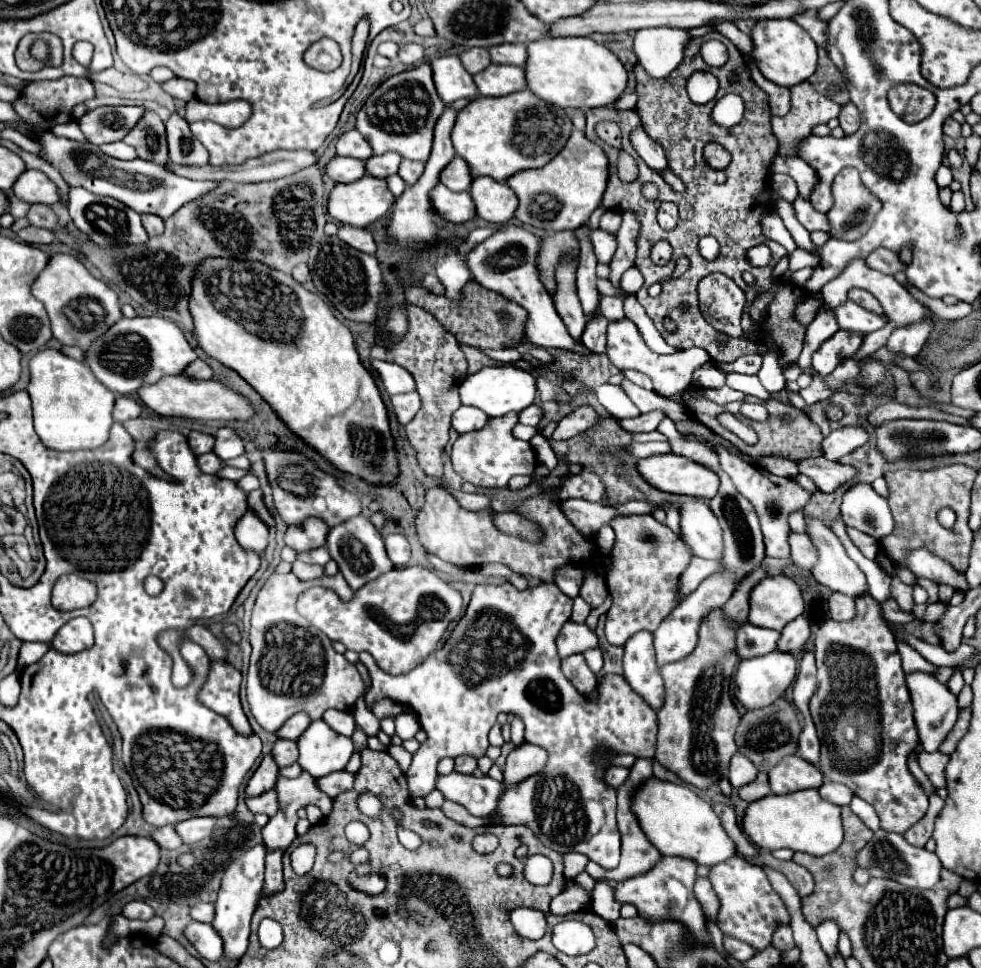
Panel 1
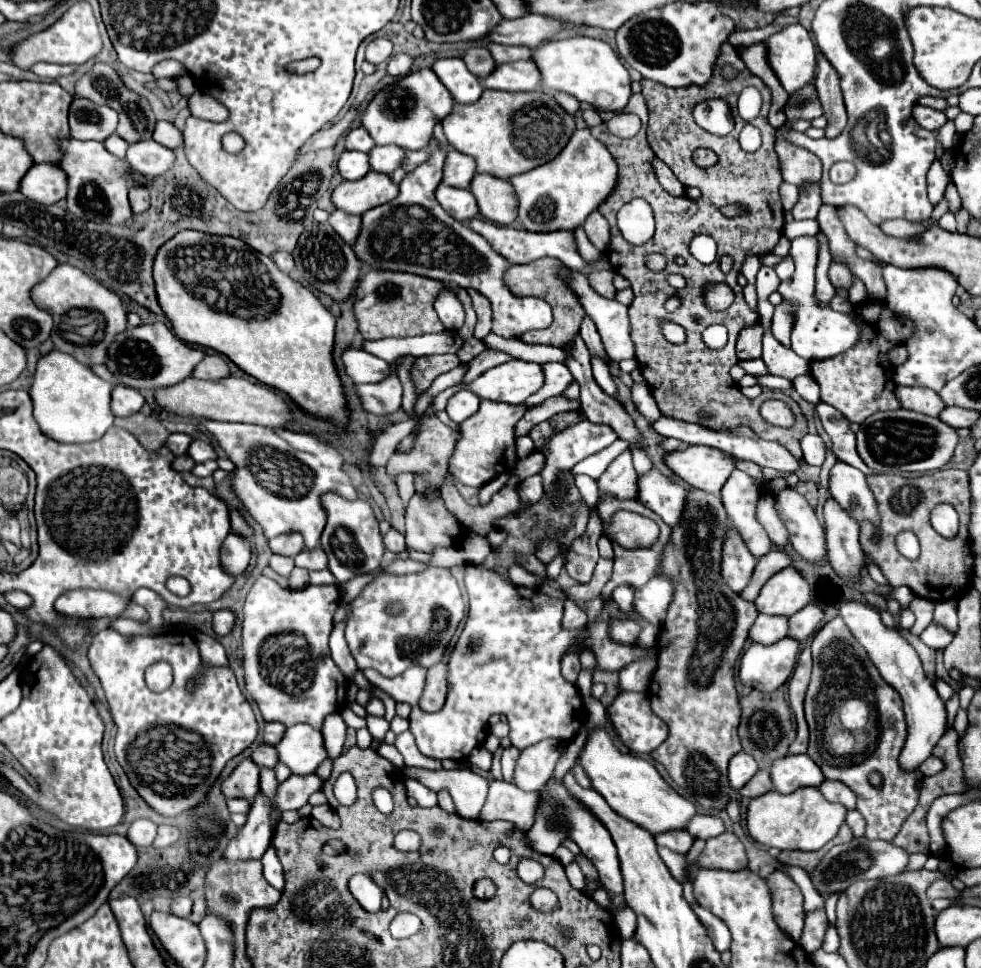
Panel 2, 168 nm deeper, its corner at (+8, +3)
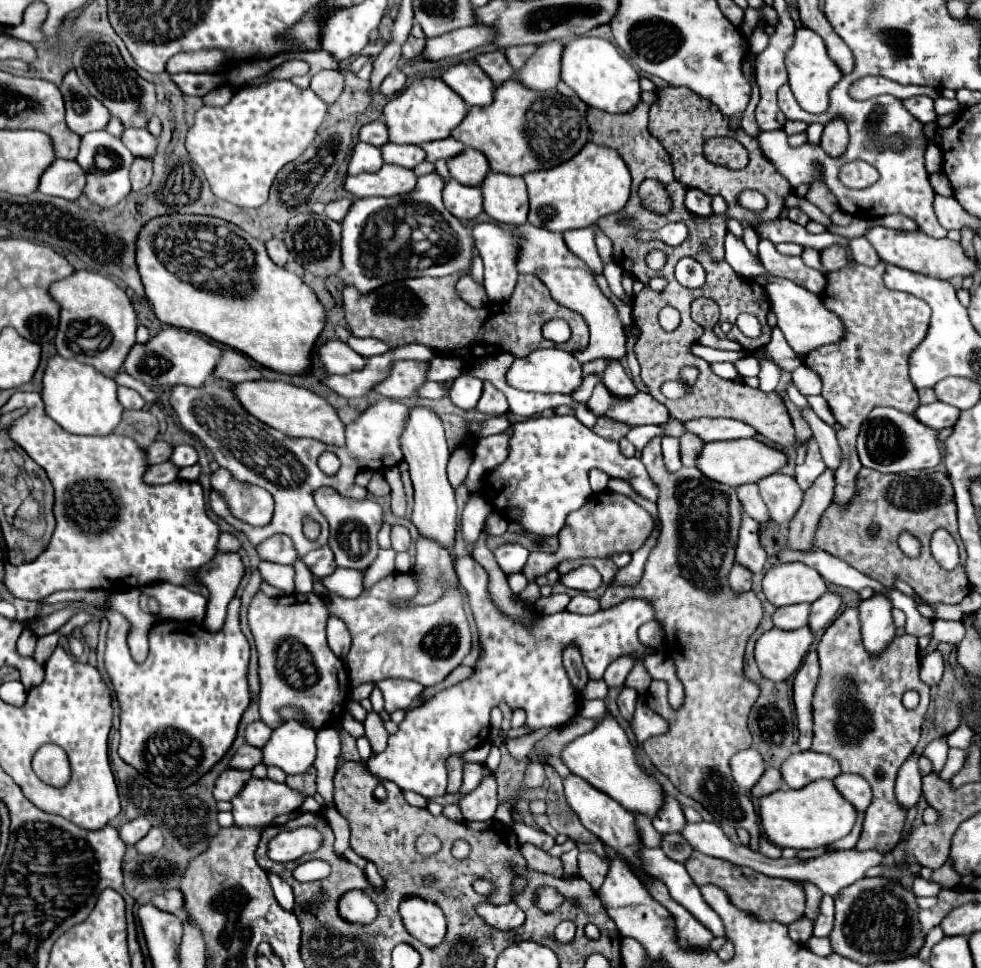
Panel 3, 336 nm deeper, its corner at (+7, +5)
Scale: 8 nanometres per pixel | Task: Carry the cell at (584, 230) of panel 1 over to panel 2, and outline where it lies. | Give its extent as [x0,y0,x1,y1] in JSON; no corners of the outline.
[580,316,610,364]

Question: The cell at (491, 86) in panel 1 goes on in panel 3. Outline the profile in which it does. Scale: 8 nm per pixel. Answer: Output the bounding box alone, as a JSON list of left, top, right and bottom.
[515,42,561,90]

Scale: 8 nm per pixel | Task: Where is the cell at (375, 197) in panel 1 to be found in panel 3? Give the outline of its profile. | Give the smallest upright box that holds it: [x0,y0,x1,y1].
[345,164,415,198]

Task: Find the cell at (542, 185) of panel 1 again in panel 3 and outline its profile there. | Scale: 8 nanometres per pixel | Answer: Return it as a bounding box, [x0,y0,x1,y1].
[523,142,631,232]

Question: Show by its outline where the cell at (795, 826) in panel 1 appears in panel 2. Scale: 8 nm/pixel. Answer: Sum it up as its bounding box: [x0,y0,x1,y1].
[746,788,846,850]

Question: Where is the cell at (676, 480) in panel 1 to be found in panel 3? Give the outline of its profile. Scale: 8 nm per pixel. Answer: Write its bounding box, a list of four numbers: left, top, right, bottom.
[697,440,787,488]

